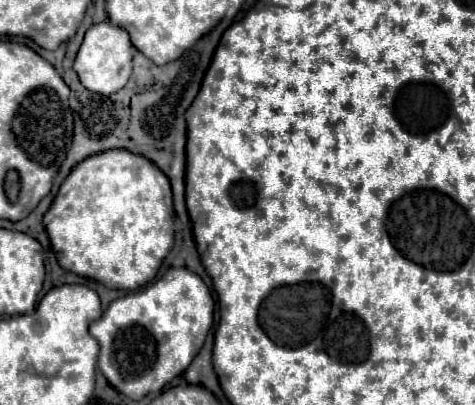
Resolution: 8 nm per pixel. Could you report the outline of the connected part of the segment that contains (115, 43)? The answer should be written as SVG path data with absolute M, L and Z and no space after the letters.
M103 21L87 29L85 39L77 51L73 69L85 89L91 89L93 93L99 93L99 95L111 95L123 89L125 83L129 81L131 67L133 67L131 59L133 59L133 45L131 45L129 33L111 25L109 21Z

